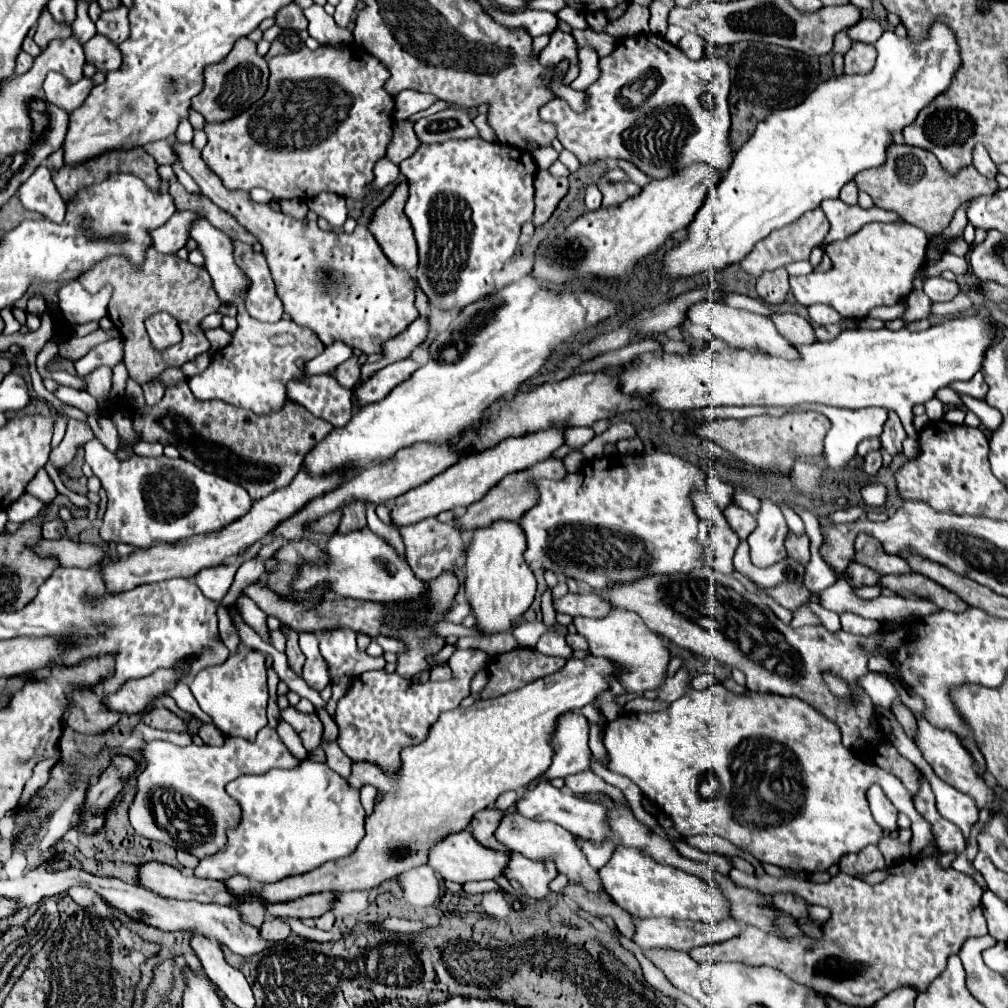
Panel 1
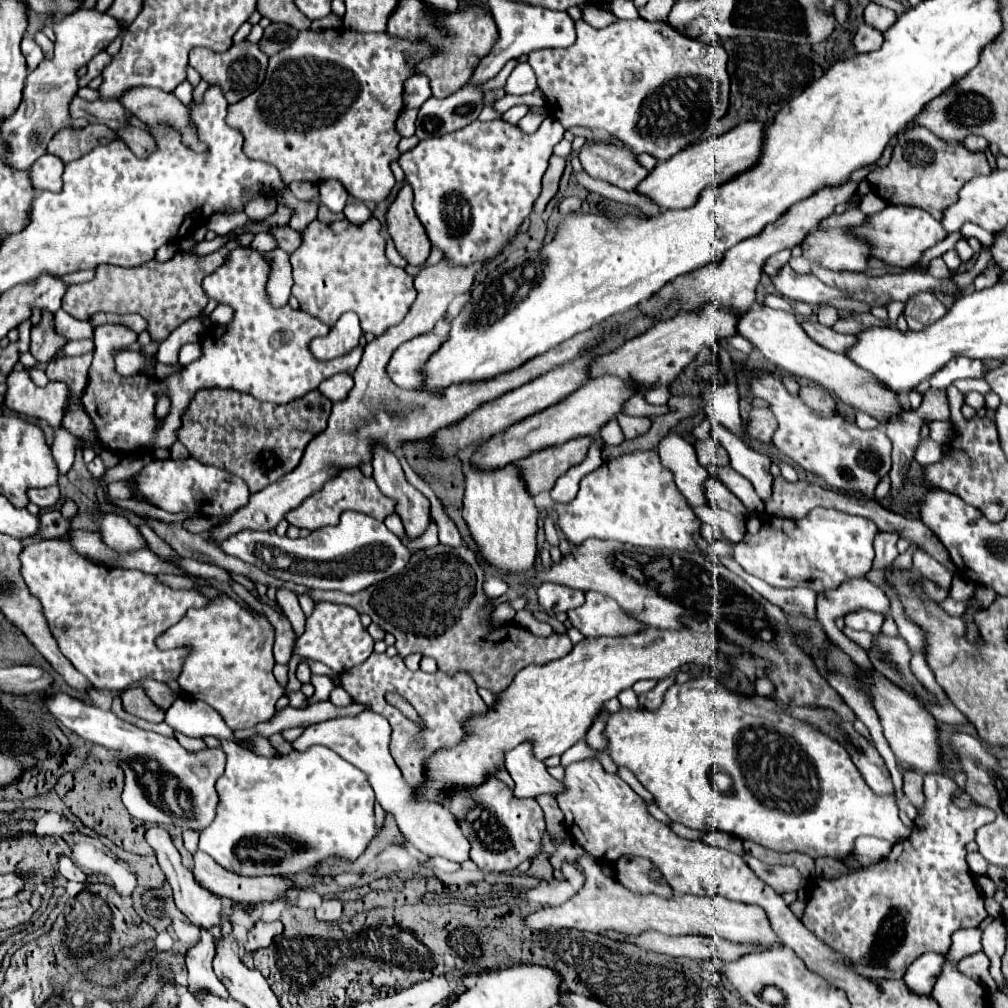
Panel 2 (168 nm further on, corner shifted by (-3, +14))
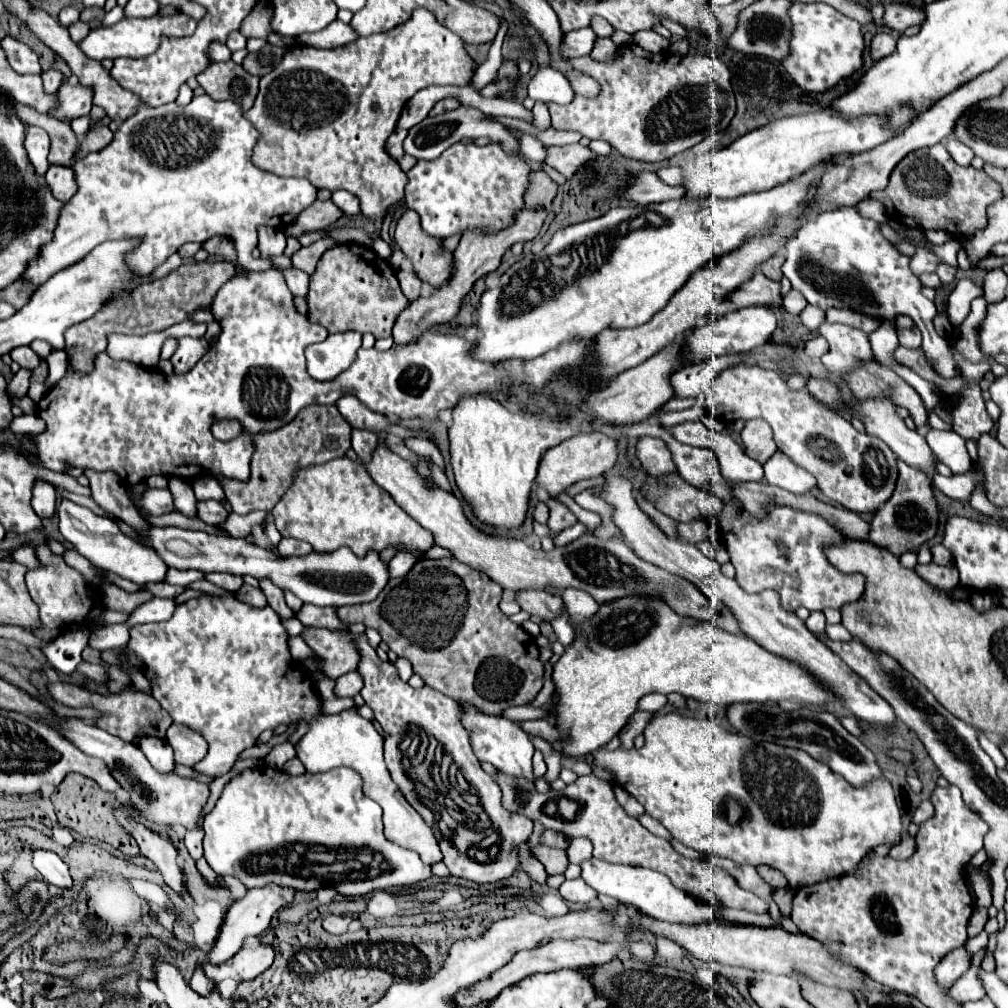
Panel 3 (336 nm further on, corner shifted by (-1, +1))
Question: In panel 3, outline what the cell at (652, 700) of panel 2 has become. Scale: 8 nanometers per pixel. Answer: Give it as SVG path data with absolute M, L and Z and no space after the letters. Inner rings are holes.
M637 711L637 713L627 721L627 725L623 727L623 731L619 733L621 745L627 747L627 749L633 747L633 739L643 733L643 729L647 727L647 723L649 723L649 719L651 719L653 715L655 715L655 713L649 713L649 711Z

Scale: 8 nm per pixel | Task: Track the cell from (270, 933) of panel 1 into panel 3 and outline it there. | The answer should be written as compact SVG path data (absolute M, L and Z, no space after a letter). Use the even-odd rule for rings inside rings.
M248 937L229 961L225 961L223 965L203 965L203 969L205 975L211 977L215 983L223 979L247 981L267 971L273 963L273 957L275 957L273 945L261 943L259 937Z

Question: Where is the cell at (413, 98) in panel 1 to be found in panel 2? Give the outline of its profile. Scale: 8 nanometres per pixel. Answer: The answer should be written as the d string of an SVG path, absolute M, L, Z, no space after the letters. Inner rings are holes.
M415 74L405 82L405 92L403 92L405 108L419 108L429 96L431 96L431 88L427 76Z

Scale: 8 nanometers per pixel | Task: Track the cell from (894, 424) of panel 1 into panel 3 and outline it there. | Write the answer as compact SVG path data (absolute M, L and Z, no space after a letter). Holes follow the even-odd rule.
M901 459L897 461L897 467L899 467L899 479L895 493L887 503L883 503L877 509L869 531L869 541L891 551L893 555L901 555L905 551L917 551L923 543L935 537L939 525L939 513L933 499L931 479L923 471L907 467L907 463L903 463Z

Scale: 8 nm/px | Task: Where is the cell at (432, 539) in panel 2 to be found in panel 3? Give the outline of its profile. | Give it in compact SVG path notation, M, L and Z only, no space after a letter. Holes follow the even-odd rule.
M399 551L399 553L389 561L389 573L391 573L391 577L401 577L401 575L405 575L417 561L419 561L419 557L415 557L413 553Z

